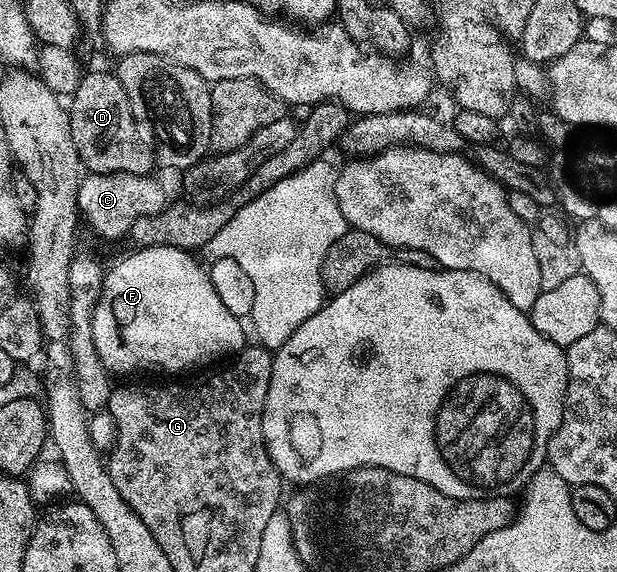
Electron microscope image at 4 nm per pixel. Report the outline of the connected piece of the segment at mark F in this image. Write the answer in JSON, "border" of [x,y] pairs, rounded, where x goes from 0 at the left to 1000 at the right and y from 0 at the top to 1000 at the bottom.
{"border":[[[241,427],[225,430],[217,435],[207,448],[199,448],[186,463],[172,470],[167,484],[167,505],[164,521],[157,528],[157,542],[151,552],[151,598],[157,598],[157,619],[164,633],[173,643],[175,652],[186,650],[297,650],[301,643],[310,643],[314,636],[323,636],[327,629],[342,629],[347,622],[373,624],[382,615],[389,615],[397,607],[394,594],[395,561],[389,554],[371,549],[365,535],[358,530],[358,521],[352,516],[352,507],[345,507],[342,477],[321,453],[314,455],[311,442],[301,434],[282,434],[280,430],[254,430]]]}

